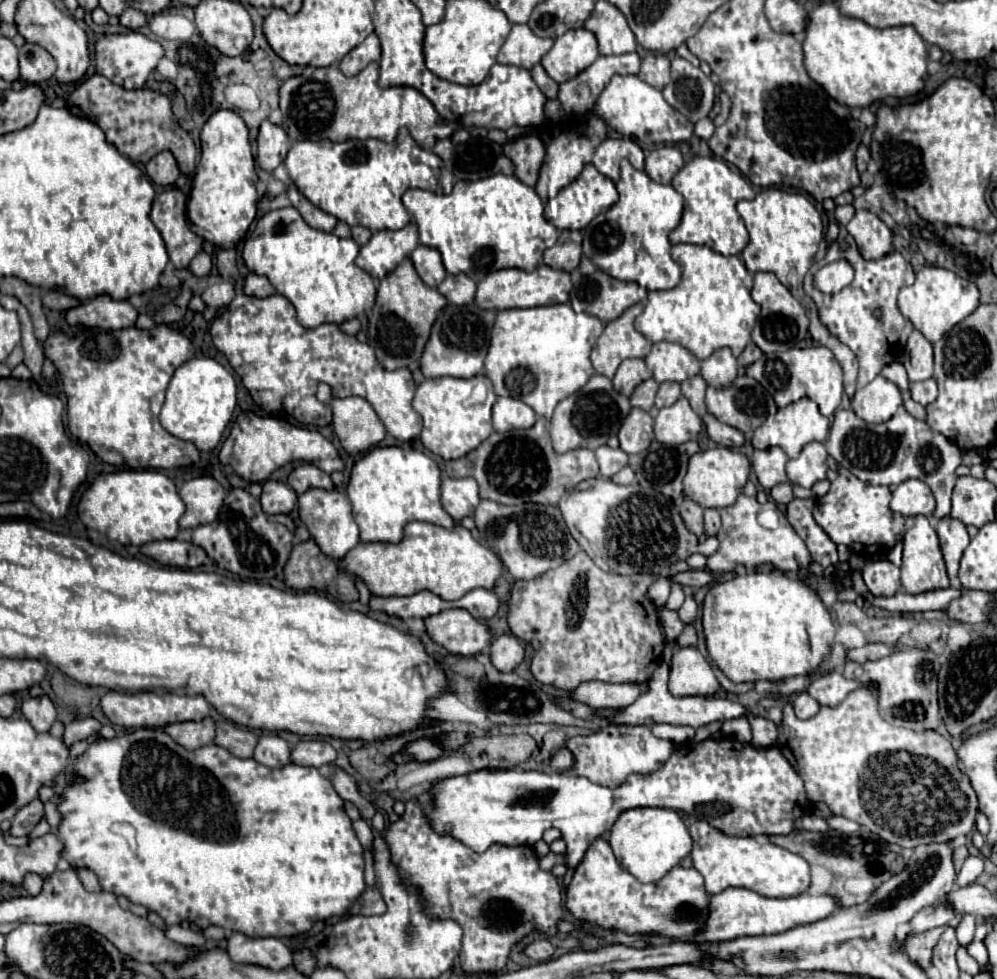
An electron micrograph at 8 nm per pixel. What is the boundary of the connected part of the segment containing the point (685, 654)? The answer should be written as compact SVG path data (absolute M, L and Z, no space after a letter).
M695 647L675 649L669 673L669 691L673 695L715 695L717 689L719 681L711 665Z

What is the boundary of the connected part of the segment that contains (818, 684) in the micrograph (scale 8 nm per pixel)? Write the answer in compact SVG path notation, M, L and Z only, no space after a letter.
M827 673L827 675L817 677L817 679L807 687L807 693L809 693L819 705L833 707L833 705L839 705L849 691L859 689L859 687L865 687L865 689L873 691L875 697L877 697L877 683L869 683L869 685L867 685L867 683L849 681L849 679L845 679L841 673Z

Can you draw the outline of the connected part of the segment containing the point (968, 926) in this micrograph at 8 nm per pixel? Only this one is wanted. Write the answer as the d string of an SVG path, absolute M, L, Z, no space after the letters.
M963 915L963 921L957 927L957 939L959 939L961 945L967 945L967 943L973 941L975 923L977 923L977 917L975 915Z

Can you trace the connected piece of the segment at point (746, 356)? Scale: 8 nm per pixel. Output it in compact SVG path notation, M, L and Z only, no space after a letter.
M749 343L749 345L743 349L743 353L737 357L737 363L739 363L741 367L749 367L749 365L755 363L757 359L761 359L761 355L763 355L763 351L761 351L755 343Z

